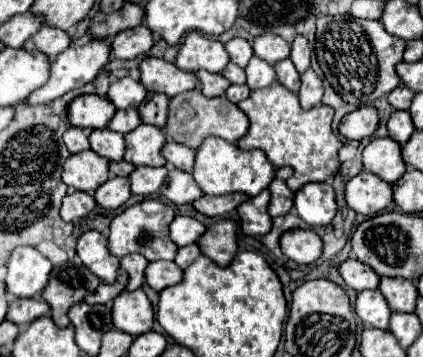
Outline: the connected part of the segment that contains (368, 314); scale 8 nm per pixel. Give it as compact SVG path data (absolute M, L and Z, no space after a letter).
M362 290L356 298L356 314L362 318L364 326L386 330L392 310L388 308L388 302L378 290Z

